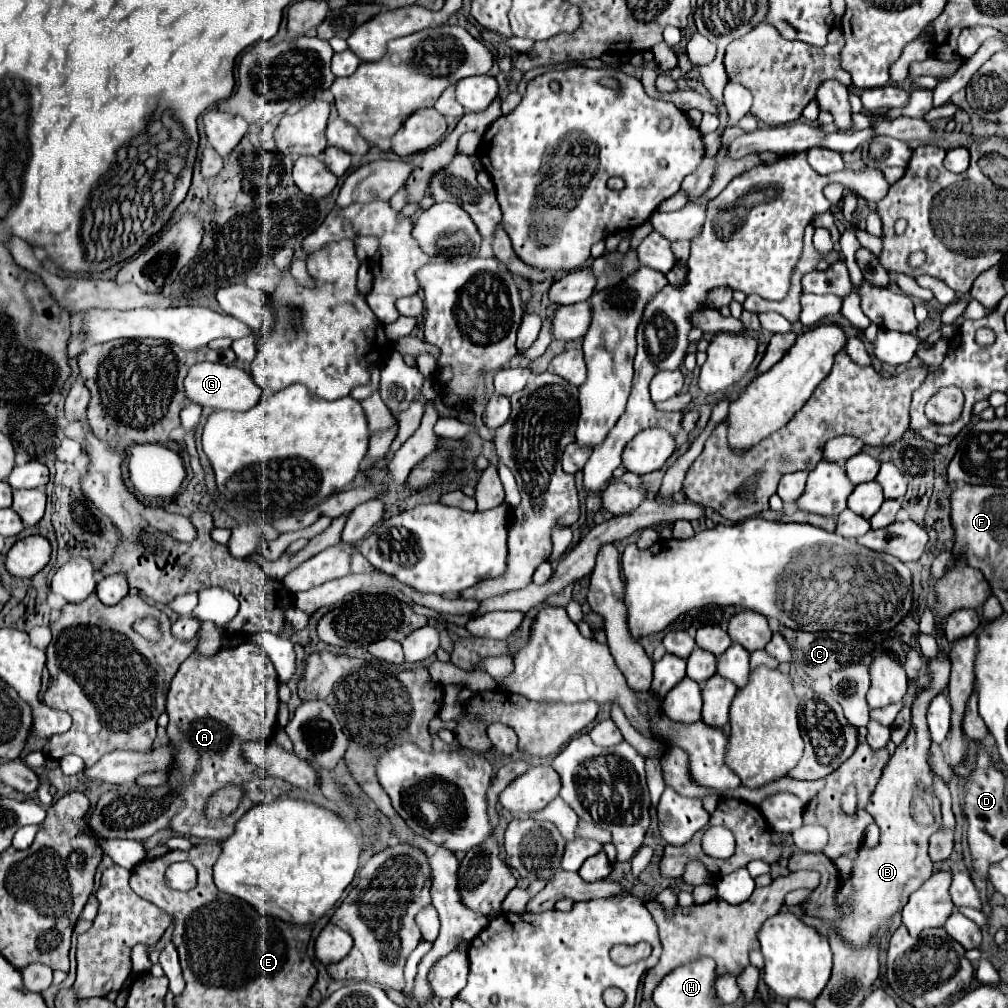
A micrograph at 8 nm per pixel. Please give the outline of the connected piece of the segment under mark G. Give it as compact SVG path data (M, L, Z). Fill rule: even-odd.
M223 363L193 365L189 369L189 375L185 377L185 391L187 397L201 407L229 409L229 411L247 411L259 403L259 397L263 397L263 389L251 379L251 373L235 365L223 365Z

